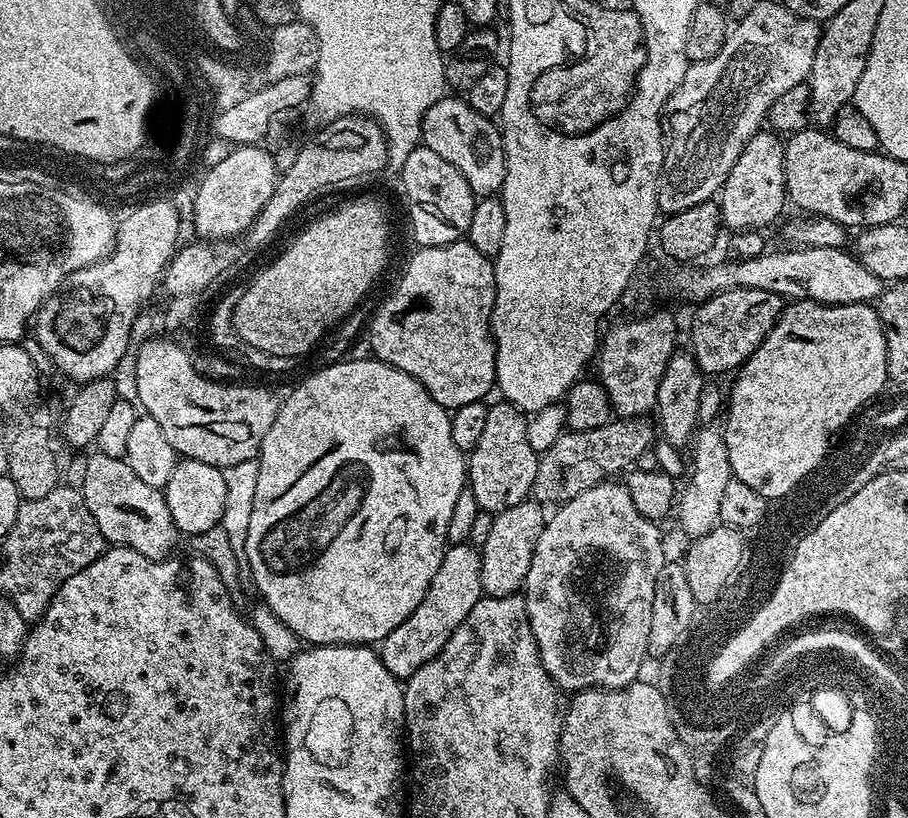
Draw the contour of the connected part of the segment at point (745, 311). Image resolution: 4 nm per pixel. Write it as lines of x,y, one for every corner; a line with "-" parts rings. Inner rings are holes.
731,288
708,297
699,305
692,320
690,351
701,373
728,372
739,369
770,334
786,307
785,297
770,290

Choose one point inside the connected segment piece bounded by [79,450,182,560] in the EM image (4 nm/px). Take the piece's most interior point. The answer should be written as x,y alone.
132,514

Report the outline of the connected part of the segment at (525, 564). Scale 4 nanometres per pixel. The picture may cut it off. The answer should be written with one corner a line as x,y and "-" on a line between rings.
529,498
510,506
510,510
495,513
490,526
490,538
480,548
484,596
514,596
523,589
524,579
534,558
534,546
546,523
545,505

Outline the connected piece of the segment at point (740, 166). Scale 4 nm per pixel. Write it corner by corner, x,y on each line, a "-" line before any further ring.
771,130
755,132
750,142
746,142
742,154
738,154
738,162
734,162
718,193
720,219
725,229
732,232
764,230
767,224
779,218
786,205
784,146
785,141

